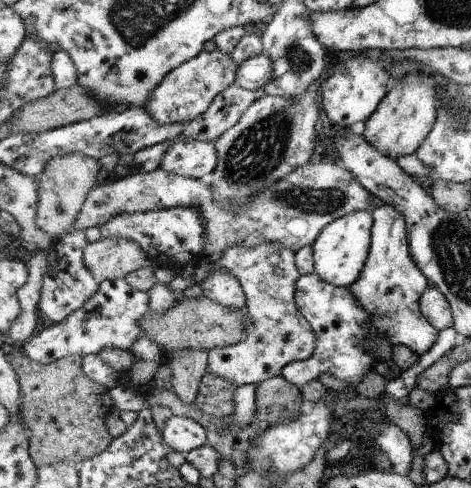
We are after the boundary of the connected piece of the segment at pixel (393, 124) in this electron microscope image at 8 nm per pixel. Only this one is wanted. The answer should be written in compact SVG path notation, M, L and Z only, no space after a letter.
M406 75L389 86L386 97L378 105L376 112L364 122L365 130L362 135L382 155L397 157L412 155L421 147L422 141L429 136L437 120L436 79L426 75Z

